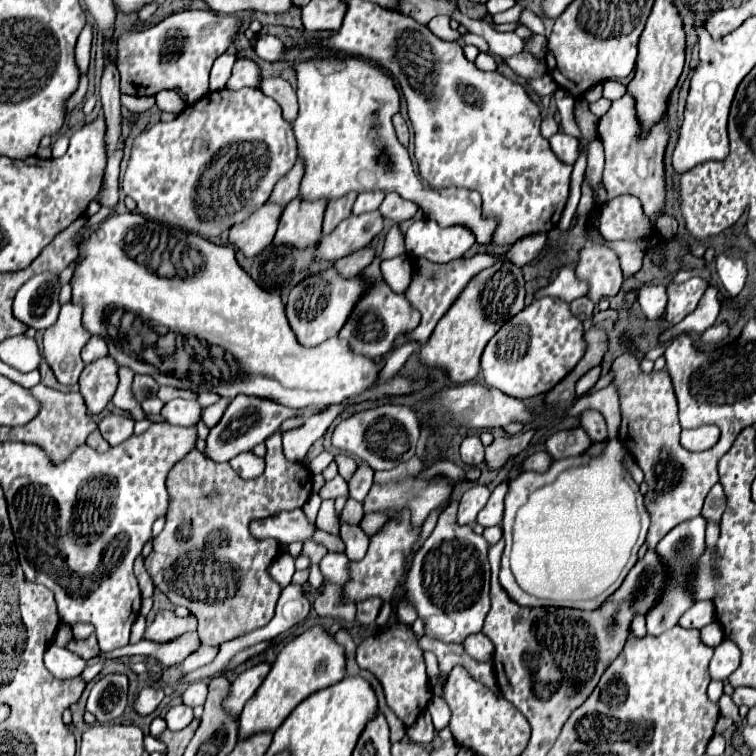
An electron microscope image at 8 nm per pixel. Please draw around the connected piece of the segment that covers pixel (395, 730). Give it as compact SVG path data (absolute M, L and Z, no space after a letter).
M374 677L374 683L370 683L370 685L372 685L372 689L376 691L380 713L384 713L384 717L386 717L386 721L388 721L388 725L390 725L390 741L396 743L396 741L400 741L400 739L406 735L406 727L404 727L404 723L394 715L394 711L386 705L384 695L382 695L382 687L380 687L380 683L378 683L376 677Z

